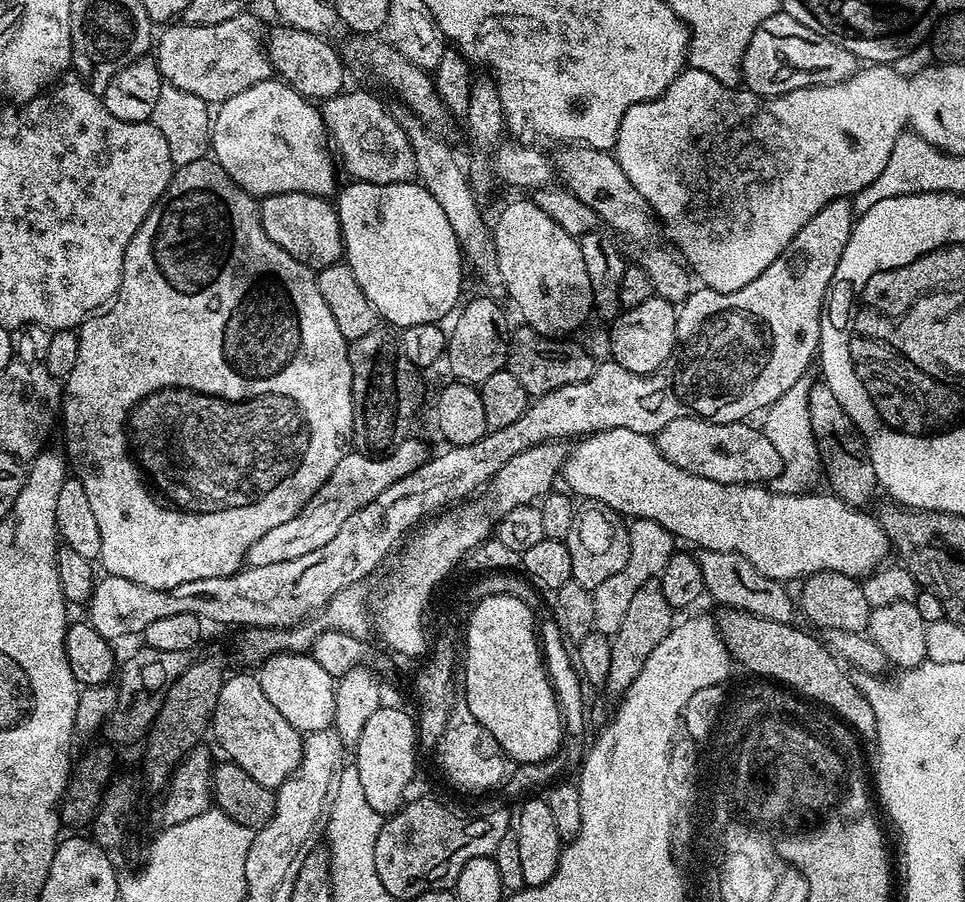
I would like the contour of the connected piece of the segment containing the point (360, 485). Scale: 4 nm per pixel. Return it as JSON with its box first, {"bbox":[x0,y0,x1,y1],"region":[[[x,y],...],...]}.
{"bbox":[246,438,430,567],"region":[[[415,438],[402,441],[393,452],[387,453],[383,458],[365,456],[363,452],[355,450],[349,451],[348,455],[342,458],[342,462],[334,466],[334,474],[330,474],[330,478],[320,487],[318,494],[310,498],[310,502],[297,516],[290,518],[290,522],[282,522],[282,526],[274,526],[274,530],[262,534],[262,538],[258,538],[254,546],[250,546],[246,555],[247,567],[290,562],[290,558],[302,558],[302,554],[310,554],[310,550],[326,546],[326,542],[330,542],[330,538],[338,534],[342,522],[346,522],[346,518],[350,518],[354,510],[362,510],[362,506],[374,502],[374,498],[378,498],[378,494],[382,494],[386,486],[418,470],[418,466],[427,462],[429,455],[430,449]]]}

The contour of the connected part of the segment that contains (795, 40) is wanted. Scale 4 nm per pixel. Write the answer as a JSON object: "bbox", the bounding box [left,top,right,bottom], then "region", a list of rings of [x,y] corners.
{"bbox":[740,10,856,98],"region":[[[783,10],[766,18],[766,22],[754,30],[754,38],[750,38],[740,63],[743,87],[761,98],[781,96],[790,90],[819,84],[842,82],[849,80],[856,71],[856,55],[846,50],[846,46],[838,46],[838,42],[810,30],[810,26],[802,26],[802,22],[790,18],[790,14]]]}

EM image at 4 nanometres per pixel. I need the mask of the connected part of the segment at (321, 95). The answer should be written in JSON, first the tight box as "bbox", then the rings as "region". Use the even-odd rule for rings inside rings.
{"bbox":[266,26,346,102],"region":[[[276,26],[276,29],[266,36],[266,51],[268,61],[272,63],[273,73],[288,87],[313,102],[323,102],[341,95],[346,88],[344,60],[327,44],[328,42],[325,37],[313,32]]]}

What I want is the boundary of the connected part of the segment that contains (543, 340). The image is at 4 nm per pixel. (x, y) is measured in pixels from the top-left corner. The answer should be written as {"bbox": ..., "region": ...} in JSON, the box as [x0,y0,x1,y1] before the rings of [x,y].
{"bbox":[506,326,596,397],"region":[[[527,326],[513,331],[508,337],[508,363],[506,371],[514,374],[518,382],[528,391],[529,397],[544,396],[550,390],[570,386],[576,382],[586,382],[596,370],[594,358],[580,344],[571,344],[568,338],[544,336]]]}

